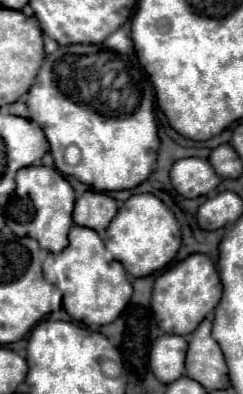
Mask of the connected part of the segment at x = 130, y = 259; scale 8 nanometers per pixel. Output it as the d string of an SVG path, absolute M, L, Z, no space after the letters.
M131 195L103 233L105 247L133 277L147 277L167 267L181 247L181 229L173 211L155 195Z

